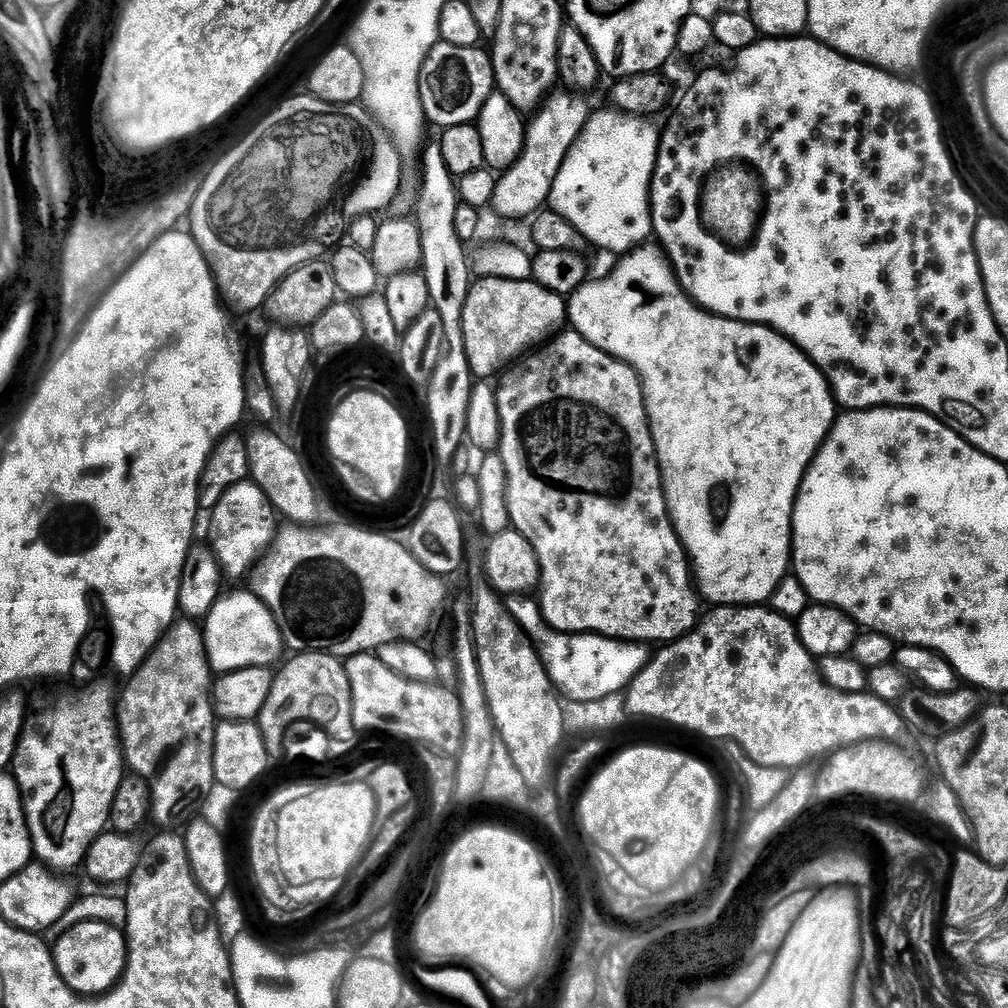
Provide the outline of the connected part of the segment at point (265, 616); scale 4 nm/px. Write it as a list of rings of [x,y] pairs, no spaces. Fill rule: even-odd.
[[[255,591],[232,592],[221,597],[206,617],[206,643],[208,659],[224,674],[243,668],[267,668],[286,652],[281,621]]]

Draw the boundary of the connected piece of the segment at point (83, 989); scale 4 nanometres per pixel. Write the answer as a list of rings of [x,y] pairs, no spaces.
[[[91,920],[73,924],[54,944],[56,965],[62,978],[82,996],[99,996],[115,988],[128,966],[128,938],[117,925]]]

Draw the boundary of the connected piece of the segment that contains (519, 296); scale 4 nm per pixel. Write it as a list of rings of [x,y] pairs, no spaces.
[[[485,275],[483,279],[477,279],[472,285],[472,314],[468,318],[464,348],[471,375],[492,378],[495,372],[502,371],[511,360],[519,361],[537,346],[553,339],[565,327],[568,306],[565,297],[546,290],[535,279],[503,280],[490,275]]]

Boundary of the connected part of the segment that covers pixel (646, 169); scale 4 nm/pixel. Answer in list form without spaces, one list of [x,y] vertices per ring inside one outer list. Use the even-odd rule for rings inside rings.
[[[607,110],[591,117],[582,136],[576,140],[558,178],[552,187],[551,207],[569,220],[585,240],[593,240],[598,248],[612,254],[627,254],[641,247],[653,235],[652,175],[656,173],[656,158],[660,154],[661,133],[651,119],[628,116],[624,112]]]

